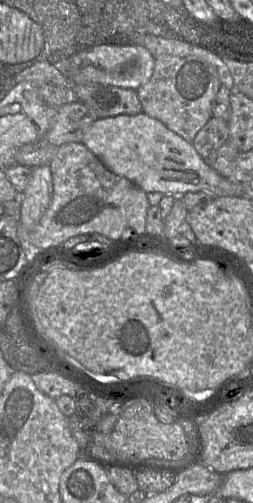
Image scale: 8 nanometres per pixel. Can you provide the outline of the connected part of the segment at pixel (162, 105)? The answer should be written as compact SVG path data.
M159 56L155 58L151 78L136 90L145 114L161 121L188 142L212 118L212 107L221 87L216 71L204 61L190 57Z

